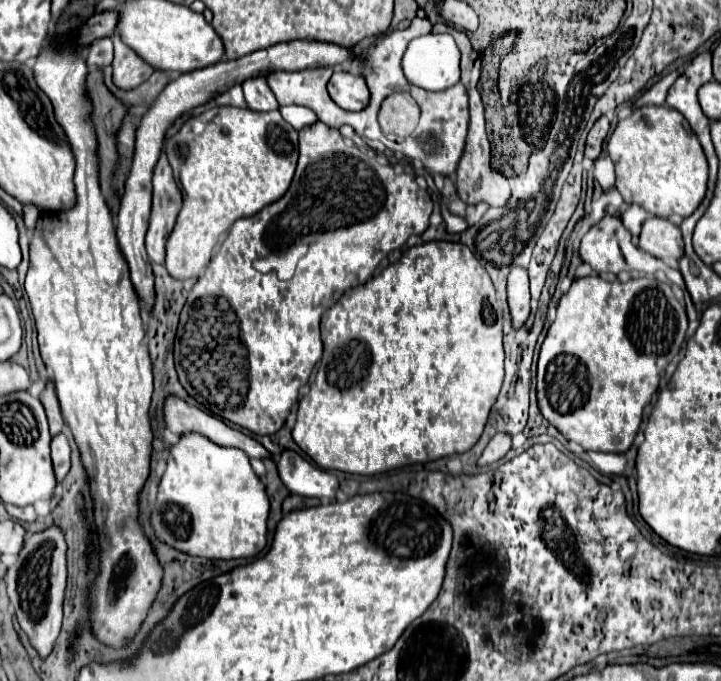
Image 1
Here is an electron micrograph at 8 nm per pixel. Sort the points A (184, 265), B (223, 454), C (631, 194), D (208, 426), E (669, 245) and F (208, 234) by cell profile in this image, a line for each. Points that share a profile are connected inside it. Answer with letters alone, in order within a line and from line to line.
A F
B
C
D
E

